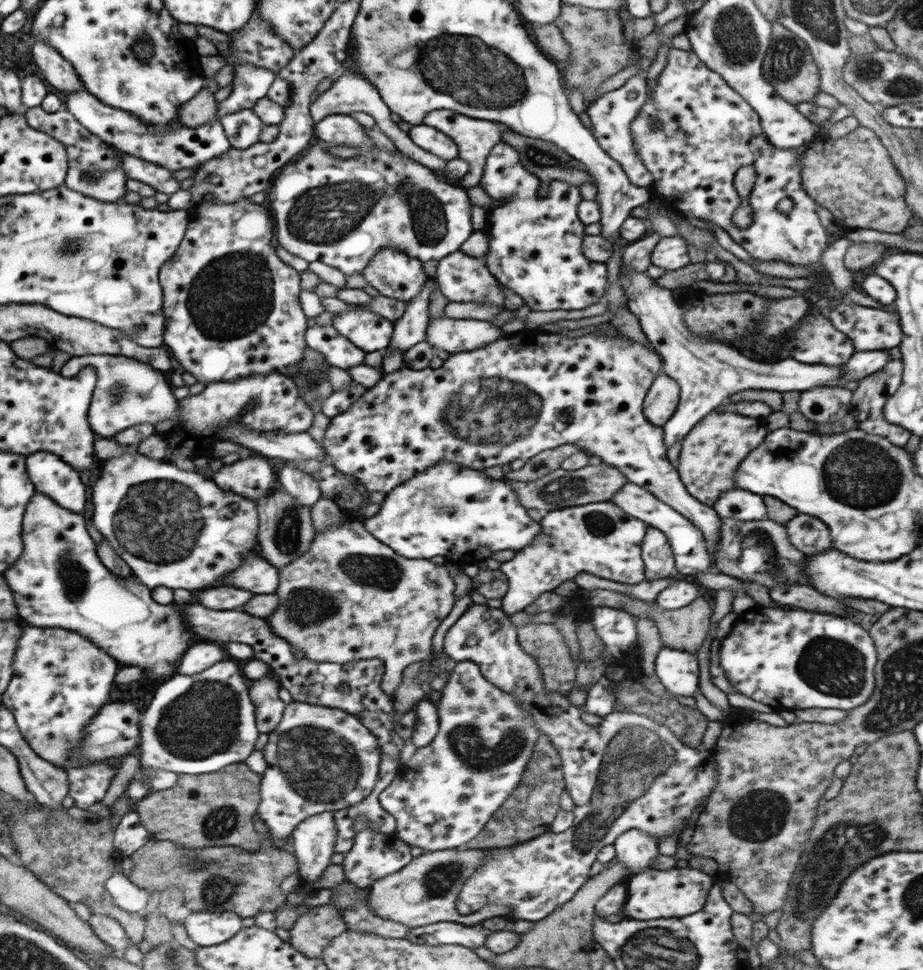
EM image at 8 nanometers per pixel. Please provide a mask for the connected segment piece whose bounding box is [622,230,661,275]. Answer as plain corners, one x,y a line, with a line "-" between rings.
649,230
643,239
629,243
623,251
622,271
631,275
644,273
650,266
652,251
660,238
660,234

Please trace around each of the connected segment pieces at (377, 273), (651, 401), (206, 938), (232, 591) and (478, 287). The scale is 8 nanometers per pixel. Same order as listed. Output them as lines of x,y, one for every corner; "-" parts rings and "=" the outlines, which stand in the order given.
382,247
361,274
380,295
402,302
416,298
429,278
420,260
390,247
=
664,374
656,377
643,400
644,416
659,427
676,412
680,398
678,383
=
193,912
184,926
190,940
200,947
213,947
225,943
240,931
243,918
237,913
226,912
=
212,586
212,590
198,592
196,602
210,610
232,610
236,606
246,604
252,598
253,592
240,590
236,586
=
456,251
439,260
435,275
438,291
450,302
484,304
490,308
505,310
505,296
499,289
499,280
489,271
486,262

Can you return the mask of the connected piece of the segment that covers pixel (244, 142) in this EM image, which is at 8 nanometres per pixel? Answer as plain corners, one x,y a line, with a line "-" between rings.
252,109
234,111
224,116
222,123
225,135
234,148
244,149
260,142
260,133
265,124

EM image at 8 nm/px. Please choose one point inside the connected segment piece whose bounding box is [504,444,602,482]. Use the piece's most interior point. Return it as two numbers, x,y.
548,461

